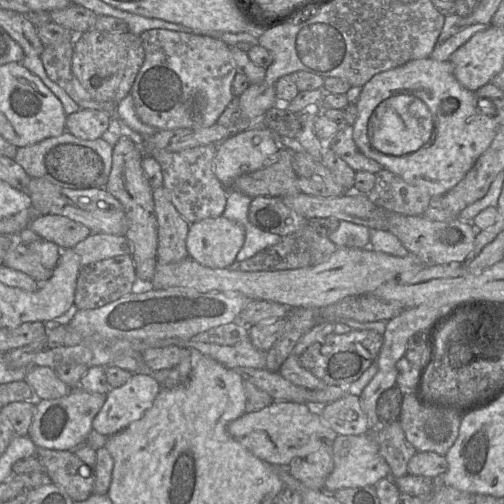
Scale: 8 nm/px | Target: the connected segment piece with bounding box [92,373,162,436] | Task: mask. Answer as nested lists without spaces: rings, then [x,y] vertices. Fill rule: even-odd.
[[[133,374],[124,385],[111,388],[94,417],[94,431],[111,436],[139,420],[148,410],[162,386],[149,374]]]

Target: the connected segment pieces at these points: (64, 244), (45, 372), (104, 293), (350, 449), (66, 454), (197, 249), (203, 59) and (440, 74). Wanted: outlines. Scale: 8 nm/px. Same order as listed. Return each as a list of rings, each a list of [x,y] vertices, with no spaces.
[[[55,214],[39,215],[27,227],[40,238],[54,242],[61,249],[73,248],[92,233],[85,225]]]
[[[32,366],[23,379],[34,392],[34,398],[57,399],[67,395],[74,387],[62,382],[53,368],[46,366]]]
[[[130,254],[82,266],[76,284],[77,309],[95,309],[118,300],[139,287]]]
[[[372,432],[363,435],[337,435],[331,443],[333,469],[327,477],[323,490],[333,494],[343,488],[374,486],[383,478],[391,477],[390,468],[382,457]]]
[[[38,448],[36,456],[44,466],[48,481],[63,488],[73,501],[84,501],[93,493],[95,467],[85,464],[74,451]]]
[[[222,215],[190,224],[187,252],[206,267],[227,268],[236,261],[244,241],[244,228]]]
[[[164,29],[147,30],[140,38],[145,59],[130,94],[141,121],[158,130],[216,124],[234,99],[232,83],[237,71],[231,48],[212,36]]]
[[[412,60],[376,74],[363,85],[353,139],[383,169],[440,198],[466,176],[500,129],[494,117],[478,110],[477,100],[475,92],[457,81],[449,60]]]

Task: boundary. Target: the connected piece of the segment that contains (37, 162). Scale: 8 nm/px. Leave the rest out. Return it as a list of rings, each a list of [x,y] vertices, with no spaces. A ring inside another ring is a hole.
[[[67,130],[60,136],[21,147],[13,158],[31,178],[44,178],[69,189],[106,189],[113,164],[113,146],[101,137],[83,140]]]

